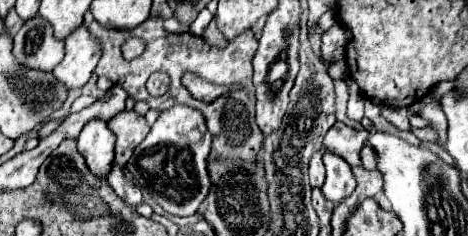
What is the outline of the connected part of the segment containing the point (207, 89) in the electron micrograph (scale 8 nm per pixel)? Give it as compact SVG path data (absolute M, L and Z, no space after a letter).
M183 77L183 85L191 91L191 95L195 99L201 99L201 101L213 101L219 95L223 95L227 89L237 89L237 85L231 85L231 87L215 87L213 83L207 83L201 77Z

